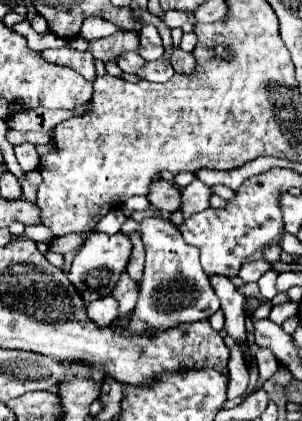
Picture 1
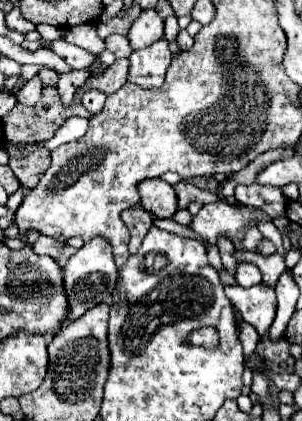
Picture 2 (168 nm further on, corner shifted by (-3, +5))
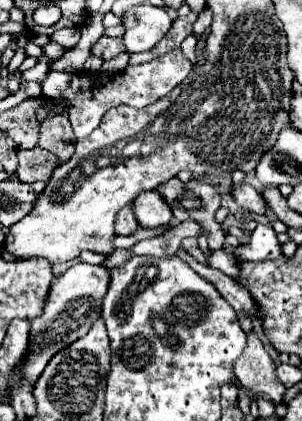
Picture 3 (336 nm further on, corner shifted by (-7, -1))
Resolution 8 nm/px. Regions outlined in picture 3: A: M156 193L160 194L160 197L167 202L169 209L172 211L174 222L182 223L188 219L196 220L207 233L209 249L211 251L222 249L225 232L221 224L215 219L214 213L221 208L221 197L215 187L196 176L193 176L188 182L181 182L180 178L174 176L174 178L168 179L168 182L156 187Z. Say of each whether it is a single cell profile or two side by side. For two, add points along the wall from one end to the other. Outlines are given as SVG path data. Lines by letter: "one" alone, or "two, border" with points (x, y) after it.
A: one

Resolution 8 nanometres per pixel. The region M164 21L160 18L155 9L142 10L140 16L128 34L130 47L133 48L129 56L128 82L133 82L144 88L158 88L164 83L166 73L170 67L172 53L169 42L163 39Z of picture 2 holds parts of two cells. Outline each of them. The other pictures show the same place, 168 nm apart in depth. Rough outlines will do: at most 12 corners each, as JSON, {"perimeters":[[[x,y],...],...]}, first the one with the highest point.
{"perimeters":[[[155,9],[142,10],[128,34],[133,50],[149,48],[164,36]],[[160,39],[129,56],[128,82],[164,83],[172,53]]]}

